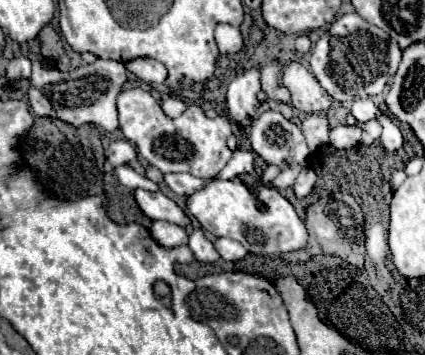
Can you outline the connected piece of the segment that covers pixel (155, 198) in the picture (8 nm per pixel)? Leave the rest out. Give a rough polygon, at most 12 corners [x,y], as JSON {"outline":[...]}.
{"outline":[[137,188],[135,200],[151,220],[181,226],[185,212],[163,192]]}

